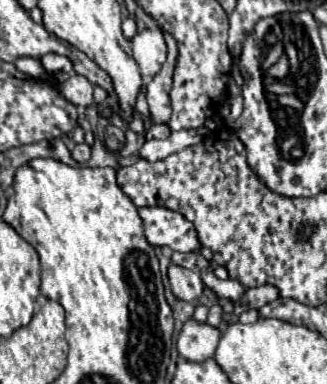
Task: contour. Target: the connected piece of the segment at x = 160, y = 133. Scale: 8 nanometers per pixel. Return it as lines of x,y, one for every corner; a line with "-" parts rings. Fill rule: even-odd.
159,124
159,125
152,125
148,128
145,132
146,140
150,140
153,138
156,139
163,139
170,135
171,130
167,124

